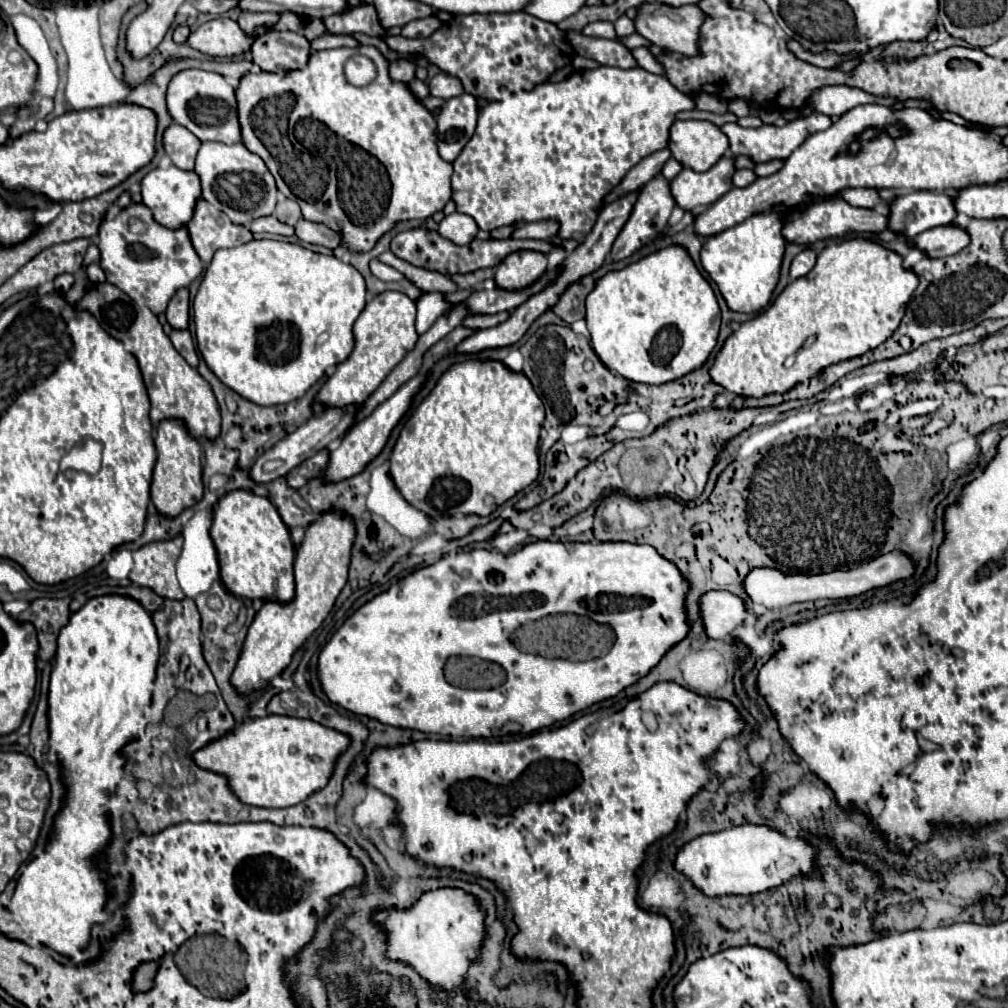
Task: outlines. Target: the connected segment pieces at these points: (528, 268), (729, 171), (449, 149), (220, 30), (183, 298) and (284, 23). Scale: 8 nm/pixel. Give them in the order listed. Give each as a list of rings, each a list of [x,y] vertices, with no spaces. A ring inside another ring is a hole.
[[[515,251],[507,255],[495,271],[495,283],[503,289],[523,289],[539,279],[547,269],[547,255],[539,251]]]
[[[733,155],[721,157],[705,173],[697,173],[697,171],[685,167],[671,181],[673,199],[685,211],[705,209],[705,207],[713,205],[717,199],[721,199],[727,191],[733,189],[733,173],[735,171],[737,171],[737,167],[735,167]]]
[[[471,93],[449,99],[437,115],[439,155],[453,163],[465,143],[471,139],[477,123],[477,99]]]
[[[229,17],[213,19],[197,27],[187,39],[187,45],[211,57],[235,57],[249,51],[253,37],[245,35]]]
[[[179,289],[167,305],[167,321],[173,329],[187,329],[189,325],[189,291]]]
[[[281,13],[281,19],[279,23],[273,27],[273,29],[279,29],[279,31],[301,31],[305,25],[305,17],[299,17],[295,13]]]

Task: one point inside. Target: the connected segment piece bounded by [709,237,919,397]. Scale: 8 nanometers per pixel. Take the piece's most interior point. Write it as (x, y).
(854, 298)

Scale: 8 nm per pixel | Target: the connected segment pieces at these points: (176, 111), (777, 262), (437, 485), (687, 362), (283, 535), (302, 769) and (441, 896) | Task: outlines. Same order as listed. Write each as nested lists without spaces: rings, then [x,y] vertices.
[[[185,69],[173,75],[167,89],[167,109],[173,121],[187,127],[199,141],[219,141],[227,145],[241,141],[235,89],[219,73],[203,69]]]
[[[775,205],[773,209],[755,213],[747,217],[743,223],[733,225],[703,241],[701,263],[705,271],[711,275],[711,279],[717,283],[731,311],[759,313],[769,305],[773,289],[779,281],[781,261],[787,245],[781,233],[783,225],[787,223],[785,221],[787,213],[789,213],[787,205]]]
[[[467,359],[453,363],[433,391],[413,409],[391,451],[391,477],[399,493],[429,517],[441,515],[489,515],[539,475],[537,441],[545,409],[531,381],[511,371],[501,361]]]
[[[669,245],[641,257],[635,263],[629,263],[619,271],[605,273],[595,281],[593,291],[585,299],[585,307],[585,321],[591,333],[593,351],[607,369],[629,381],[663,385],[681,379],[689,371],[699,369],[717,345],[721,325],[721,309],[717,305],[717,297],[709,281],[695,267],[687,249],[681,245]]]
[[[247,489],[229,491],[213,507],[211,539],[217,549],[221,581],[235,595],[249,599],[275,599],[287,603],[293,597],[293,555],[291,533],[285,527],[277,507],[261,495]]]
[[[267,715],[247,719],[223,737],[209,741],[193,753],[197,767],[227,777],[233,795],[253,807],[283,809],[301,803],[313,791],[325,787],[333,763],[349,739],[333,729],[327,729],[311,719],[297,719],[287,715]]]
[[[439,889],[423,893],[421,899],[407,911],[383,911],[375,915],[383,921],[389,933],[391,959],[405,959],[417,967],[419,975],[431,985],[451,989],[461,983],[469,961],[475,957],[475,949],[483,939],[483,911],[479,911],[475,899],[461,889]]]

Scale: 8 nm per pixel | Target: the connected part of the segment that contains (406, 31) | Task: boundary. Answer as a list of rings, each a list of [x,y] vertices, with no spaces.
[[[435,15],[425,17],[425,19],[415,19],[415,21],[409,21],[403,27],[401,35],[405,35],[405,37],[423,37],[425,39],[425,37],[433,35],[433,31],[437,31],[441,25],[443,25],[441,19],[437,19]]]

